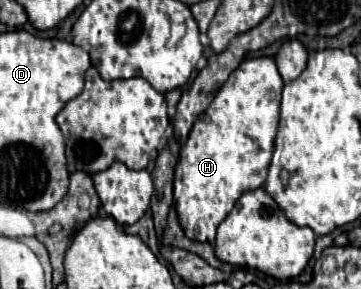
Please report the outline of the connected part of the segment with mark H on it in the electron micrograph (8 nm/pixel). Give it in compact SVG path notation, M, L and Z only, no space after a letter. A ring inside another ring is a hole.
M272 57L244 59L194 123L174 175L176 211L186 237L214 243L218 225L240 195L264 185L274 153L282 87L284 81Z

